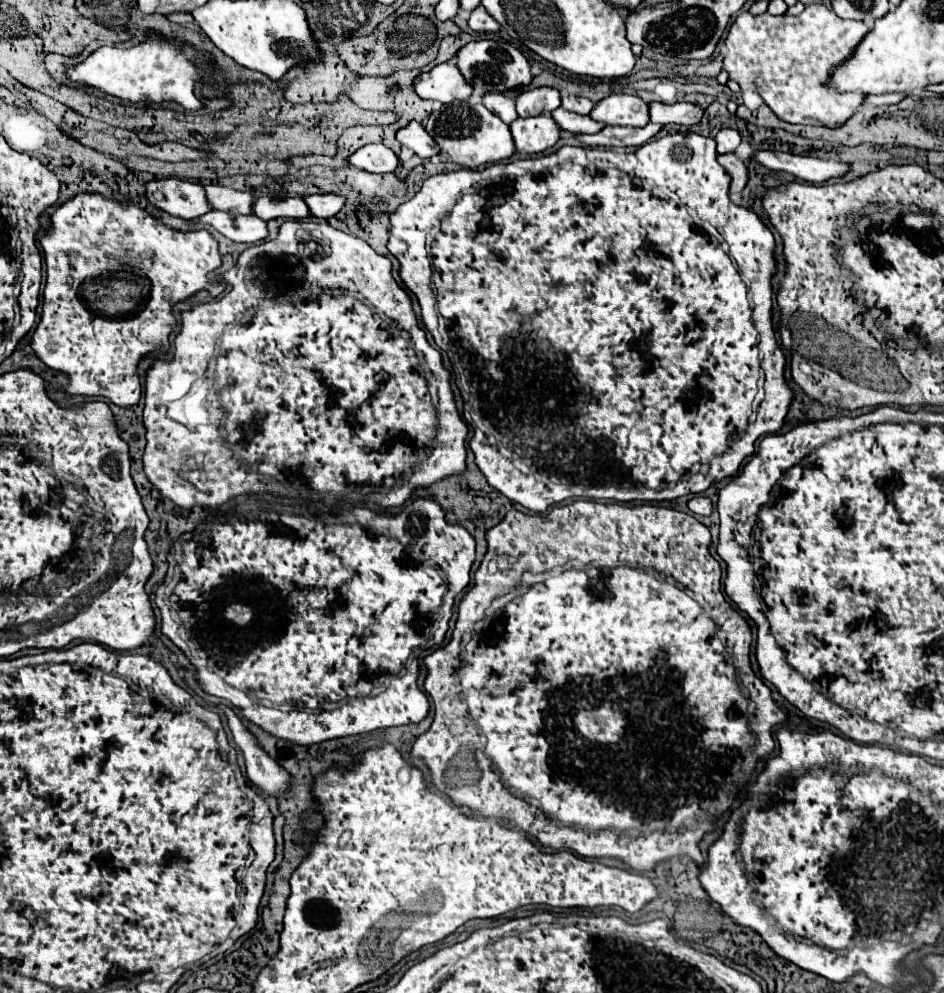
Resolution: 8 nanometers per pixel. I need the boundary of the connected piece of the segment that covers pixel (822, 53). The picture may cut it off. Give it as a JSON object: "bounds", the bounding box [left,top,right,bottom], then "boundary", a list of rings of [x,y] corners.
{"bounds":[722,4,870,128],"boundary":[[[822,4],[806,6],[800,16],[772,16],[768,12],[760,16],[752,16],[746,12],[746,14],[740,14],[730,28],[730,34],[726,38],[728,52],[726,52],[722,68],[728,72],[730,80],[740,84],[742,90],[752,90],[760,94],[762,100],[770,106],[770,110],[780,120],[792,122],[792,124],[834,128],[834,126],[844,124],[854,114],[854,110],[862,104],[864,94],[862,92],[840,94],[836,90],[824,88],[824,82],[830,74],[830,68],[846,60],[868,30],[870,28],[864,22],[842,20]]]}

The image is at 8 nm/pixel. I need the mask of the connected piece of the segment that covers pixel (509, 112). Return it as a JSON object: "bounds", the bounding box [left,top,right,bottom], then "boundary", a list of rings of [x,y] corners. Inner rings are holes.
{"bounds":[484,92,518,124],"boundary":[[[490,92],[490,94],[486,94],[486,96],[484,96],[484,106],[486,106],[492,114],[500,116],[500,120],[506,122],[506,124],[510,124],[510,122],[514,122],[514,120],[518,118],[516,108],[514,108],[514,100],[512,100],[510,96],[506,96],[506,94],[500,94],[500,92]]]}

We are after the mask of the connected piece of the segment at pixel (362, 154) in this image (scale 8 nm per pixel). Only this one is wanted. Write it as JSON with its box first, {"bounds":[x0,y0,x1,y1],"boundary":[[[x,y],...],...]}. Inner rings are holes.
{"bounds":[348,144,398,174],"boundary":[[[370,144],[370,146],[362,146],[352,156],[348,156],[348,164],[360,170],[366,170],[366,172],[386,174],[386,172],[396,170],[398,158],[384,144]]]}

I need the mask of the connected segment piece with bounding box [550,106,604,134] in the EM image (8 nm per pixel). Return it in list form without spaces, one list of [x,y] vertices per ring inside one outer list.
[[[562,106],[556,108],[550,114],[552,114],[552,118],[556,120],[556,124],[560,128],[564,128],[564,130],[568,130],[572,134],[594,134],[594,132],[600,132],[600,128],[604,128],[604,124],[594,122],[590,116],[580,116],[580,114],[568,112]]]

